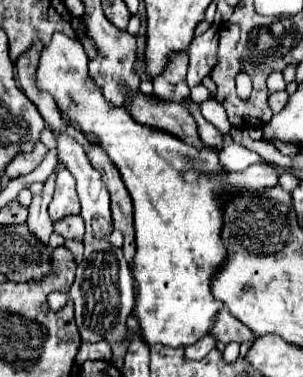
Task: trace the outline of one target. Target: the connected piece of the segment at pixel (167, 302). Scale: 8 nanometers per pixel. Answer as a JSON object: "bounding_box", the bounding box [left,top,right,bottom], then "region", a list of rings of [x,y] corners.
{"bounding_box":[37,32,279,348],"region":[[[55,32],[53,42],[49,42],[49,46],[45,46],[41,52],[41,62],[37,68],[37,86],[41,90],[47,90],[55,98],[57,106],[67,112],[71,122],[81,126],[83,134],[95,136],[99,146],[119,168],[123,182],[133,198],[137,246],[131,266],[137,300],[133,306],[133,316],[139,322],[143,342],[147,346],[163,344],[171,348],[195,344],[209,332],[215,314],[223,308],[223,304],[211,294],[211,276],[225,258],[225,246],[219,238],[219,230],[223,224],[217,210],[219,194],[237,188],[273,188],[277,184],[279,174],[267,164],[253,164],[243,174],[213,174],[211,162],[217,162],[217,152],[211,152],[207,148],[195,150],[193,146],[187,148],[185,142],[179,142],[179,138],[171,138],[171,134],[159,134],[159,130],[147,130],[143,124],[137,124],[125,108],[109,106],[101,90],[95,88],[95,82],[91,82],[87,74],[87,54],[83,44],[79,40],[71,40],[63,32]]]}

